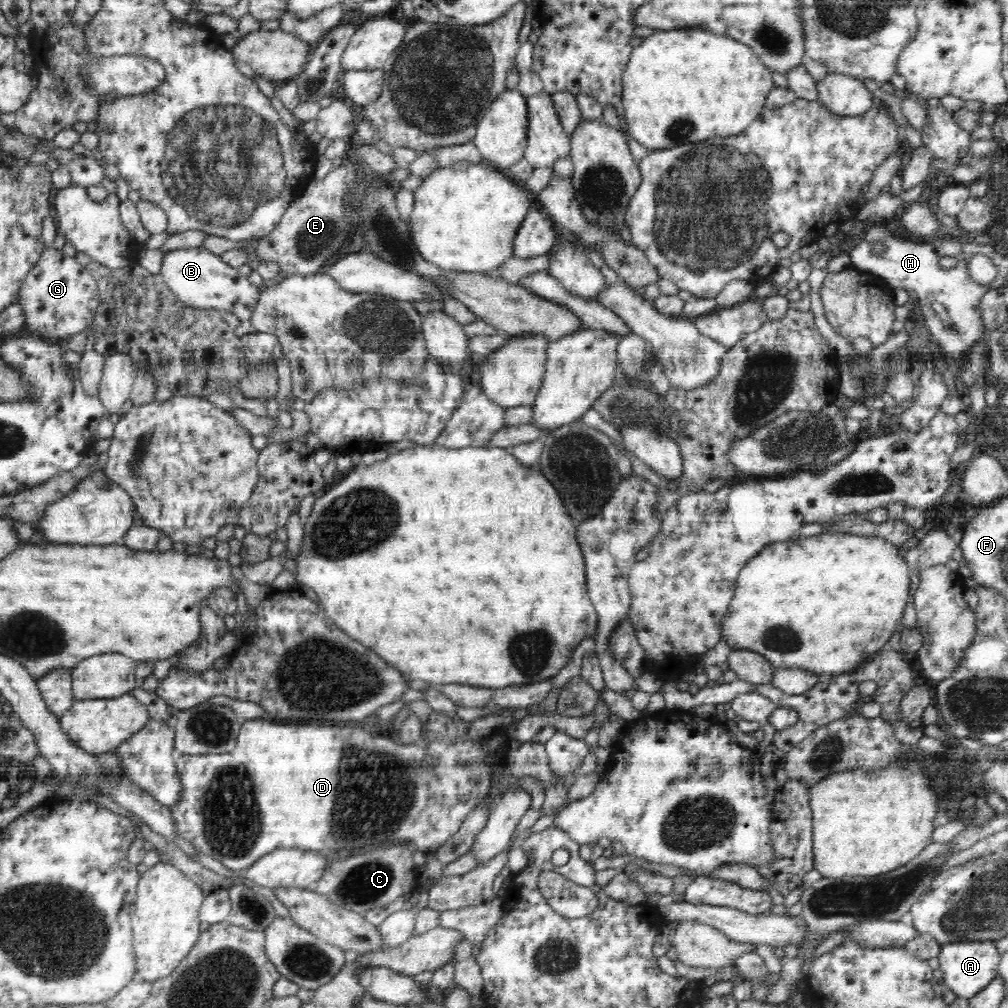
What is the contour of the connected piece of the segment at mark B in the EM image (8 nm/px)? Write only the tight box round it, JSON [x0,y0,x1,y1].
[159,247,262,338]

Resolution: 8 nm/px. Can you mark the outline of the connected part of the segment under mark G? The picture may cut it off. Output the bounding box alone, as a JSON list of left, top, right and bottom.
[17,247,101,343]

